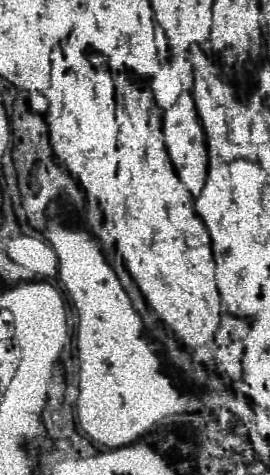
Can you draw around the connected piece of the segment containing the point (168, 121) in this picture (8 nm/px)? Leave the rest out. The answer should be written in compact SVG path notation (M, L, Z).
M184 93L170 109L164 111L164 133L166 133L168 153L176 173L180 175L180 179L184 181L184 185L192 195L200 195L206 181L206 147L204 147L200 125L194 117L194 99L188 93Z

